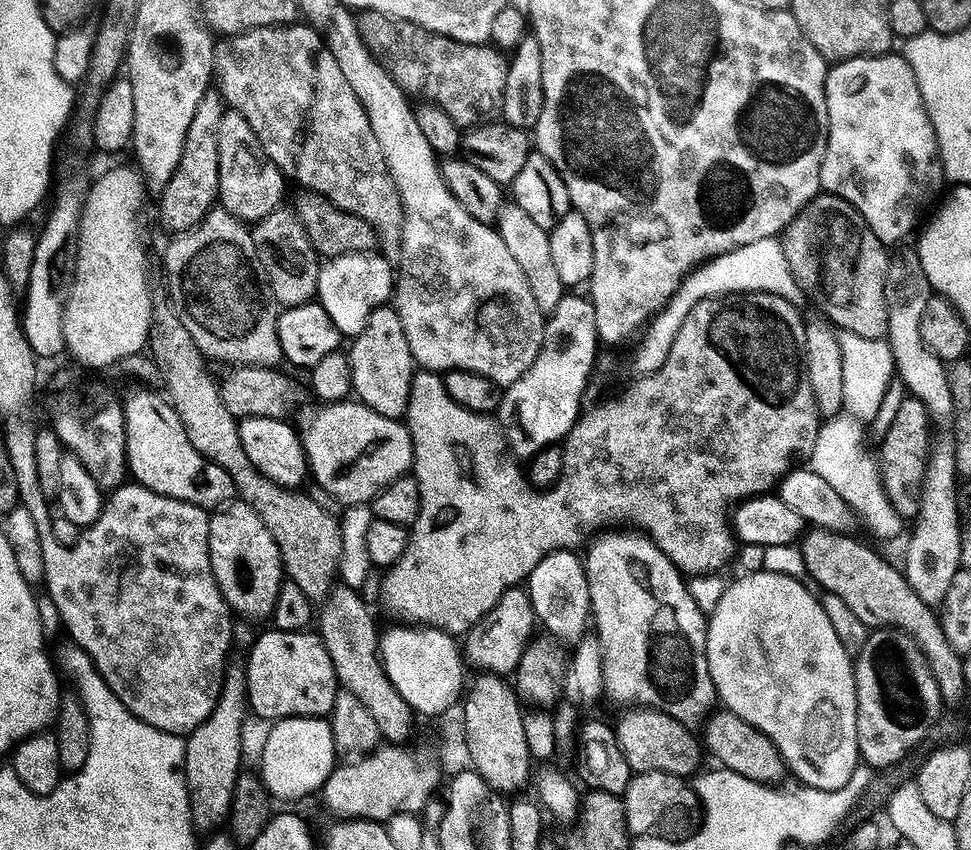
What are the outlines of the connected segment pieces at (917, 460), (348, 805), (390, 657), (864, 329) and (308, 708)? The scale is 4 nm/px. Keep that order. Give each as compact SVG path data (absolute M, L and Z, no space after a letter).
M905 395L902 406L898 406L898 414L894 418L894 423L890 425L890 430L886 430L879 444L878 467L880 481L884 484L884 493L888 495L888 501L892 503L899 516L915 518L919 514L926 462L934 444L934 432L930 427L928 411L922 406L922 402Z
M384 744L355 760L358 761L334 767L321 788L320 798L327 810L336 816L335 819L359 816L361 819L386 822L398 813L422 812L434 784L425 780L415 756L403 745Z
M392 626L389 632L380 632L380 659L384 661L384 673L390 678L394 690L402 694L402 698L412 708L413 713L425 712L431 718L436 718L447 708L453 707L461 699L466 688L464 680L465 661L457 641L447 632L427 626Z
M818 194L784 227L778 239L794 282L798 282L805 297L816 299L817 306L840 332L871 340L887 337L889 249L868 228L858 210L842 198Z
M271 630L264 632L252 644L246 661L247 673L247 707L251 715L261 716L267 722L288 720L291 716L327 717L334 706L334 698L338 691L334 662L330 662L330 654L326 654L326 646L319 635L312 630L298 632L282 632Z

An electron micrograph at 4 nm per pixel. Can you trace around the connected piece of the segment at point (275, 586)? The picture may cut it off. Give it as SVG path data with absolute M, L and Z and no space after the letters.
M229 502L208 517L208 545L210 566L214 570L218 590L229 609L237 617L267 621L286 575L278 546L262 518L248 504Z

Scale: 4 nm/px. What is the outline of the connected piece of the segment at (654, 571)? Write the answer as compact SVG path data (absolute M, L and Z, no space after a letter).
M639 530L601 531L599 535L587 545L586 551L588 551L588 553L583 553L582 561L586 582L589 583L590 620L593 625L596 623L594 639L596 643L600 645L600 682L603 695L605 697L608 695L616 704L635 706L637 709L652 709L666 716L672 716L675 720L681 720L686 725L696 726L696 723L699 725L701 721L713 711L718 697L714 682L710 678L708 663L706 662L706 630L708 629L706 616L694 602L689 585L686 582L684 584L682 580L684 578L682 577L680 569L675 568L670 562L670 558L666 558L666 554L662 554L662 550L658 550L656 543Z

